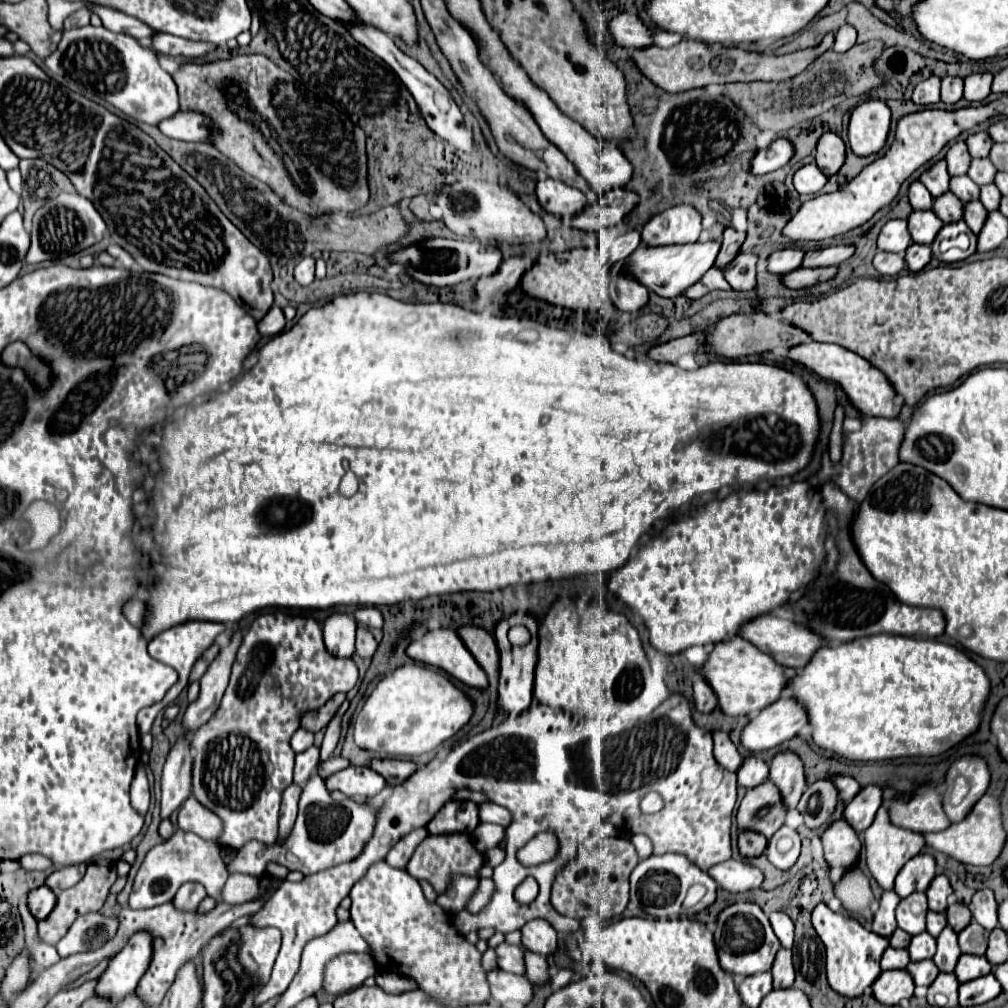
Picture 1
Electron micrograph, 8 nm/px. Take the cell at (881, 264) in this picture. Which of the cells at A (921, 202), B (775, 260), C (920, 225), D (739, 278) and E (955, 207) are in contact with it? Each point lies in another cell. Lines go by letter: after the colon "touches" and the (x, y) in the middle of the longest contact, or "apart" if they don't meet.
A: apart
B: apart
C: apart
D: apart
E: apart

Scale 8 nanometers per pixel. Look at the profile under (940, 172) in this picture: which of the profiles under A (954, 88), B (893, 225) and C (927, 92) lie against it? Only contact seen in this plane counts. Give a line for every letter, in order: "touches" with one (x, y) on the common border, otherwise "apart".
A: apart
B: apart
C: apart

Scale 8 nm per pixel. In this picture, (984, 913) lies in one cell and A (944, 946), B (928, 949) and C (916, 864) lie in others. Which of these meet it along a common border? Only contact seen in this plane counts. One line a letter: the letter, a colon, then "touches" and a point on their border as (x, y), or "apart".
A: apart
B: apart
C: apart

